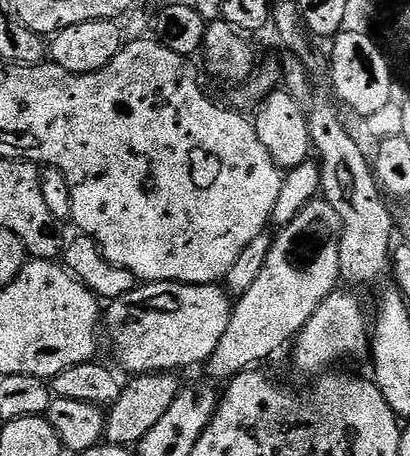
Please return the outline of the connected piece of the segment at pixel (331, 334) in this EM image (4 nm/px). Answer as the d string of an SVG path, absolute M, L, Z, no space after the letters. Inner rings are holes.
M336 291L331 293L317 307L317 311L305 323L293 342L295 348L295 369L299 373L319 375L328 367L335 367L338 361L346 357L359 357L369 349L369 313L363 310L363 305L351 293Z

